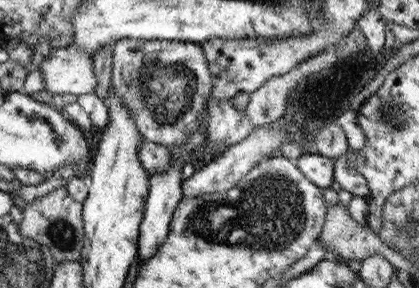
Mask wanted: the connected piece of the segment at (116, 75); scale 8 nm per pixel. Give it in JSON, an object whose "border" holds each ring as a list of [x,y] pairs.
{"border":[[[124,38],[113,43],[110,58],[111,84],[118,98],[132,112],[134,125],[146,141],[158,145],[182,145],[199,127],[205,125],[206,98],[211,91],[211,77],[207,69],[203,49],[194,42],[146,42]]]}

